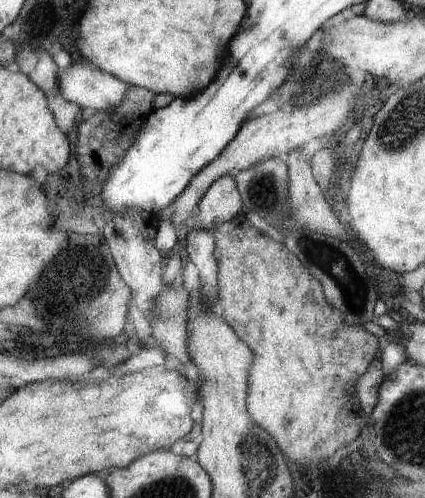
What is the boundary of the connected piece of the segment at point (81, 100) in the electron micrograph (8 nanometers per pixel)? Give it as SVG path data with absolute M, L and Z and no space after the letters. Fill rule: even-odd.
M72 62L67 70L57 72L57 83L59 93L67 100L79 104L80 108L92 108L104 112L113 111L118 105L122 104L122 99L126 96L126 91L131 87L127 82L104 72L102 69L94 68L87 63Z

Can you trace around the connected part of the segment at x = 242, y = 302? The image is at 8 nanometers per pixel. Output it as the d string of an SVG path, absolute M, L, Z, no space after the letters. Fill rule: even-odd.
M231 221L218 223L212 228L215 240L214 256L217 260L219 268L218 284L217 284L217 302L214 304L215 308L220 311L220 316L224 317L229 325L233 327L237 334L250 346L254 346L254 356L252 364L249 368L249 413L253 419L261 426L266 432L272 435L272 438L277 442L278 448L290 456L292 461L296 461L297 464L308 464L306 468L312 465L312 462L322 462L323 460L330 458L342 444L346 444L345 438L358 438L362 432L365 418L363 417L363 410L360 407L359 398L357 397L357 382L358 379L370 368L372 368L371 362L376 356L376 352L382 349L382 342L380 335L376 330L368 330L366 326L348 324L345 321L345 316L325 297L324 287L322 283L311 272L308 272L308 268L292 254L288 252L282 244L275 239L272 239L264 231L256 229L250 223L242 223L234 226Z

